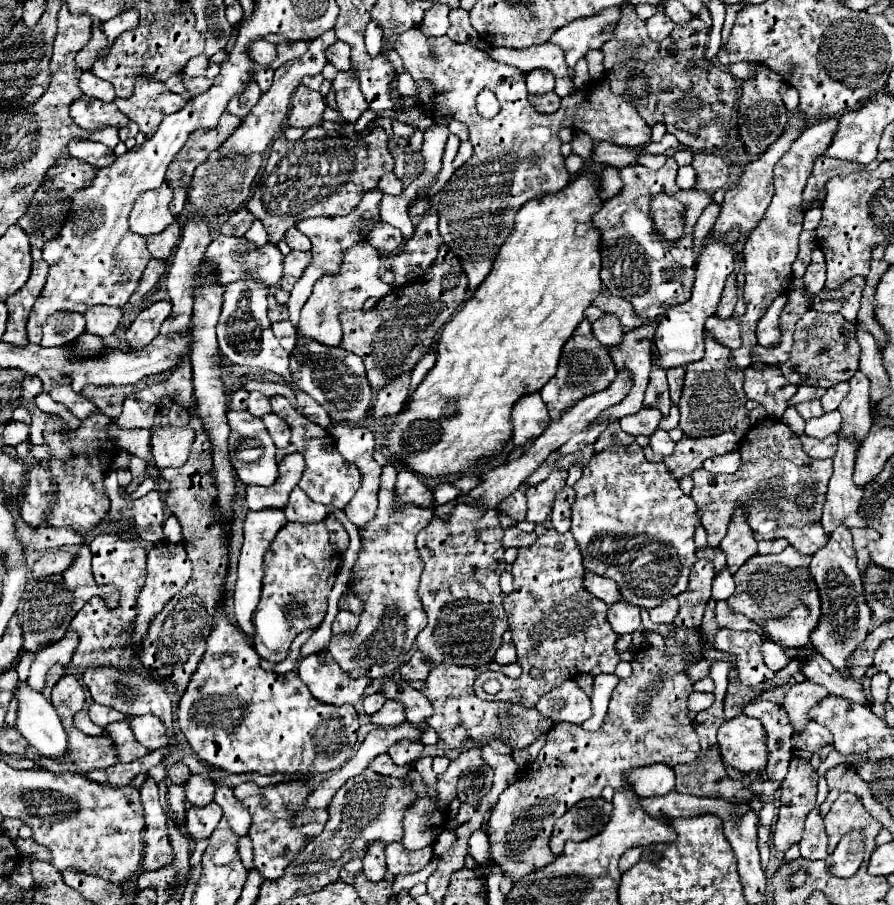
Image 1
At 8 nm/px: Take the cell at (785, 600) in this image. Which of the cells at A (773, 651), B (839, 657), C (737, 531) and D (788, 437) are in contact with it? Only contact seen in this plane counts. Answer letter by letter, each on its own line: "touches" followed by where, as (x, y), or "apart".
A: touches (775, 641)
B: touches (819, 599)
C: touches (744, 562)
D: touches (799, 551)

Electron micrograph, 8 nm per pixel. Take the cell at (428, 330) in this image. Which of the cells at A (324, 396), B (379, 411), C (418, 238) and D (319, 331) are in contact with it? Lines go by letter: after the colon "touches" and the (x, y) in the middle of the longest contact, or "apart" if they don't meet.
A: touches (363, 364)
B: touches (392, 379)
C: touches (436, 256)
D: touches (341, 323)

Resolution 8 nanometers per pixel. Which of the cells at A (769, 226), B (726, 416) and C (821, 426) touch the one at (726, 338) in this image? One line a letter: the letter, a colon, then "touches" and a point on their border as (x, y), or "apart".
A: touches (739, 335)
B: touches (717, 341)
C: apart

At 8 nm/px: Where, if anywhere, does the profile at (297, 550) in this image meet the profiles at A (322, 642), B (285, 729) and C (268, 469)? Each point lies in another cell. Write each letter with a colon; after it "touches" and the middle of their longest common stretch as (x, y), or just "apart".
A: touches (320, 624)
B: touches (255, 649)
C: apart

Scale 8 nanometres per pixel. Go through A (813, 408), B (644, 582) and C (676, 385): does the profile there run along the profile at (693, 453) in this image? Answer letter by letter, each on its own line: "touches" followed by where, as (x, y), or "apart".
A: apart
B: touches (669, 471)
C: apart

